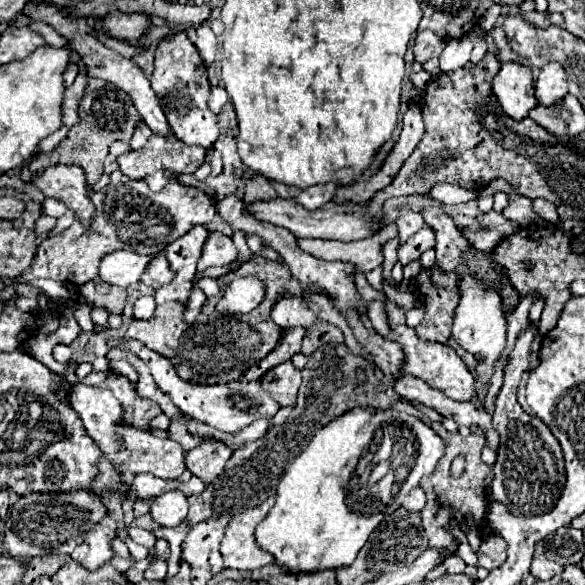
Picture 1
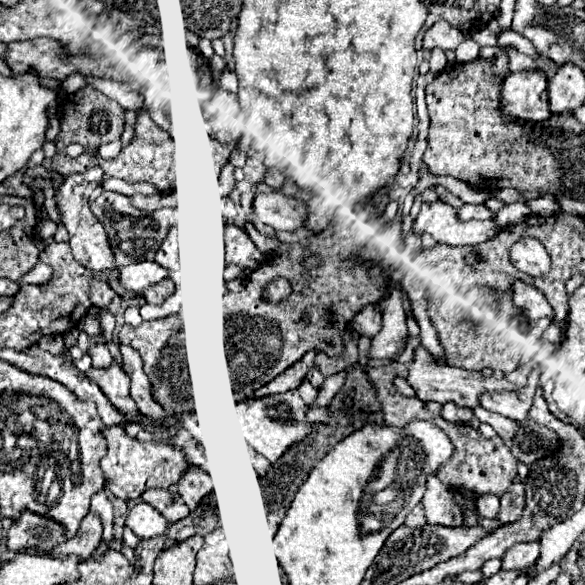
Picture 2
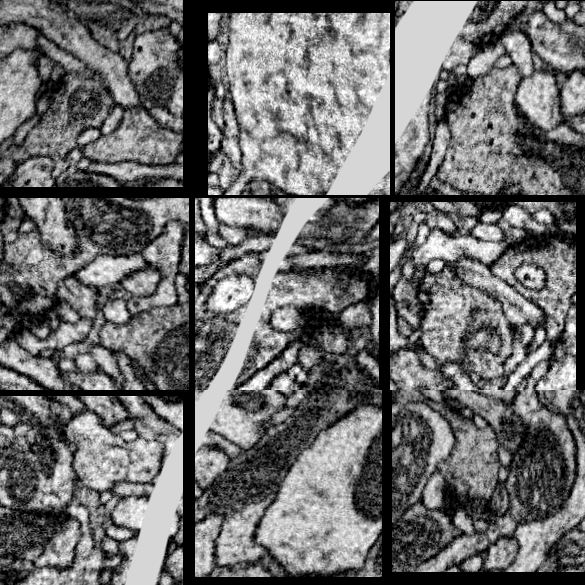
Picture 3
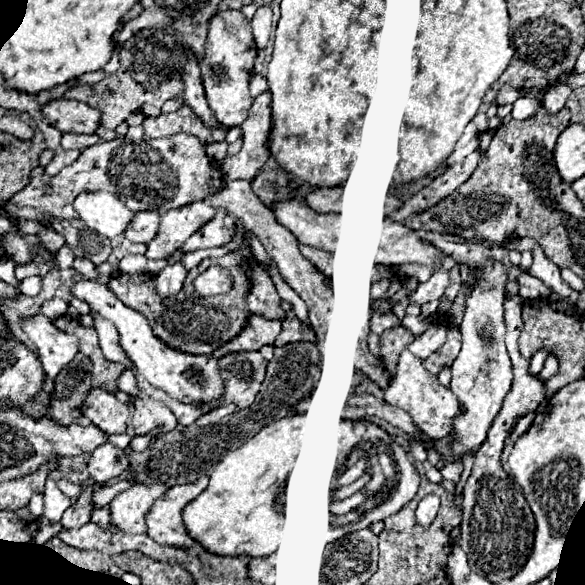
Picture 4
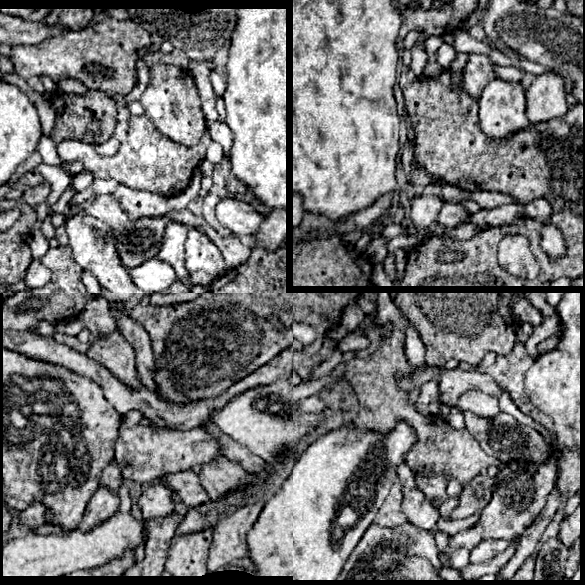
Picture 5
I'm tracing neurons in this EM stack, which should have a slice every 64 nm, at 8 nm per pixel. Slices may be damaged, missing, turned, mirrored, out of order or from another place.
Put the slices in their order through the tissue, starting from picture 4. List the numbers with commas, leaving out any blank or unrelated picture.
4, 1, 3, 2, 5

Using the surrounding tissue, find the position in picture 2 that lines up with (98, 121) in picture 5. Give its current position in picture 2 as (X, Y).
(100, 119)

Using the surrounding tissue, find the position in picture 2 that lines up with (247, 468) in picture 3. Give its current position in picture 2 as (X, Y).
(268, 475)

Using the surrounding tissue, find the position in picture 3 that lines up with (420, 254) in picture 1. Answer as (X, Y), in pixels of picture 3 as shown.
(430, 265)

